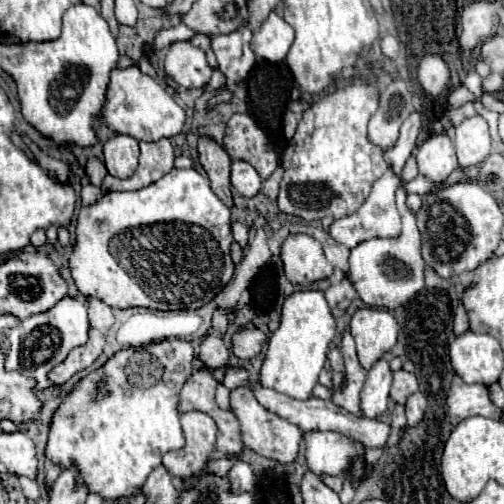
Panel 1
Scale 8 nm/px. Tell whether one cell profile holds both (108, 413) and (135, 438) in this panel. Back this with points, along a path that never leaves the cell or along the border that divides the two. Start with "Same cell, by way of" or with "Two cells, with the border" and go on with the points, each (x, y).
Same cell, by way of (124, 427)

